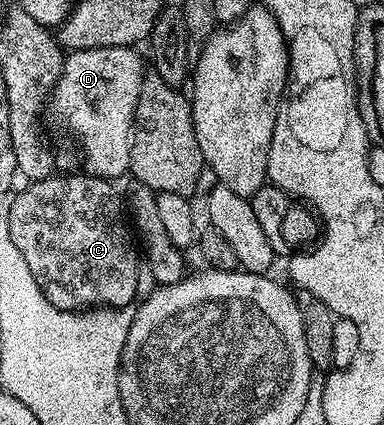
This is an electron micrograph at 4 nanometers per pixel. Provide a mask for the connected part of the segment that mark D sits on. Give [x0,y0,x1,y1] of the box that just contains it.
[52,46,147,180]

